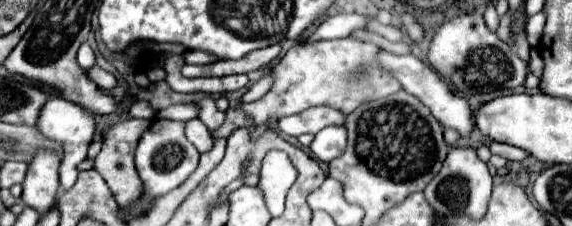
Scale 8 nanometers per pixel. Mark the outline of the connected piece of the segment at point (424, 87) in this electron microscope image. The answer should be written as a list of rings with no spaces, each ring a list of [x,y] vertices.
[[[385,50],[379,54],[379,64],[383,68],[391,70],[391,74],[403,84],[403,88],[409,94],[417,96],[445,128],[453,128],[461,136],[469,136],[473,132],[473,116],[471,116],[471,108],[467,104],[467,98],[461,92],[455,92],[433,68],[429,68],[415,56],[395,56]]]

